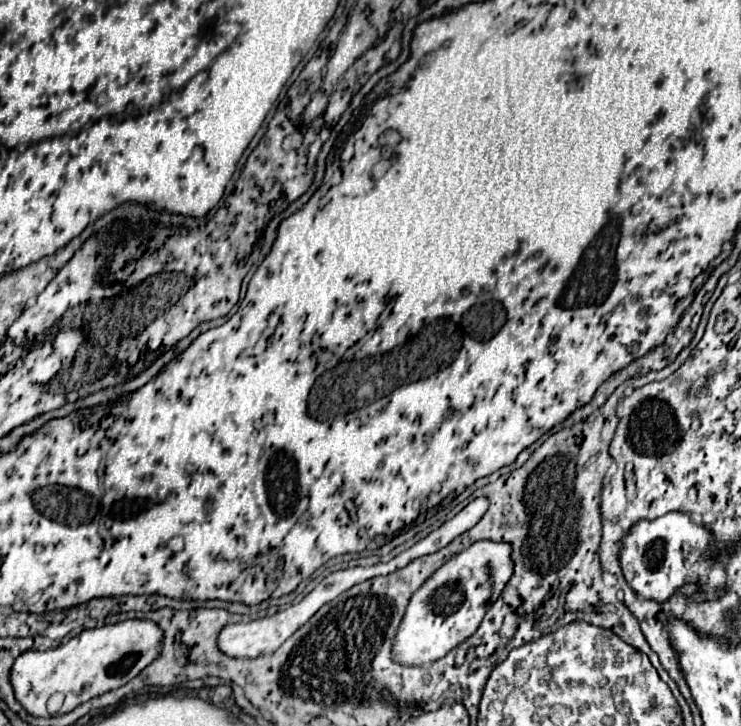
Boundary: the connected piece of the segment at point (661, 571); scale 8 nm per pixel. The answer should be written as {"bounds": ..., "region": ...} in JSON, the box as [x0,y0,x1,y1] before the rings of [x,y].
{"bounds":[619,513,719,601],"region":[[[667,513],[657,519],[637,521],[629,533],[621,537],[619,563],[627,583],[635,589],[637,595],[653,601],[667,601],[681,585],[687,581],[699,581],[701,591],[695,593],[697,601],[719,597],[719,589],[707,589],[707,573],[719,563],[713,561],[707,553],[711,533],[703,525],[695,525],[687,513]]]}

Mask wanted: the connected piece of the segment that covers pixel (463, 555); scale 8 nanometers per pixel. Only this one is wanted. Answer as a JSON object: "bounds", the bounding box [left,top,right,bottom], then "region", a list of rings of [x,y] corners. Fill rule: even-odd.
{"bounds":[391,541,513,665],"region":[[[477,541],[441,565],[409,599],[397,629],[391,655],[399,665],[429,665],[471,637],[481,625],[487,607],[513,575],[511,545]]]}

